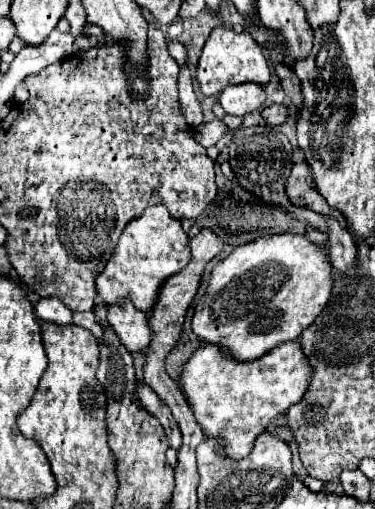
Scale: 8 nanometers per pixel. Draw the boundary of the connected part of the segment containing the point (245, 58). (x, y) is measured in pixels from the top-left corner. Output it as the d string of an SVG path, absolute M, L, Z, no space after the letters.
M223 25L215 27L211 35L207 37L207 43L201 51L199 65L197 65L197 81L203 95L217 95L229 85L241 85L241 83L259 83L267 85L271 79L271 69L267 65L267 59L263 55L263 49L249 33L235 33L233 29L227 29Z

